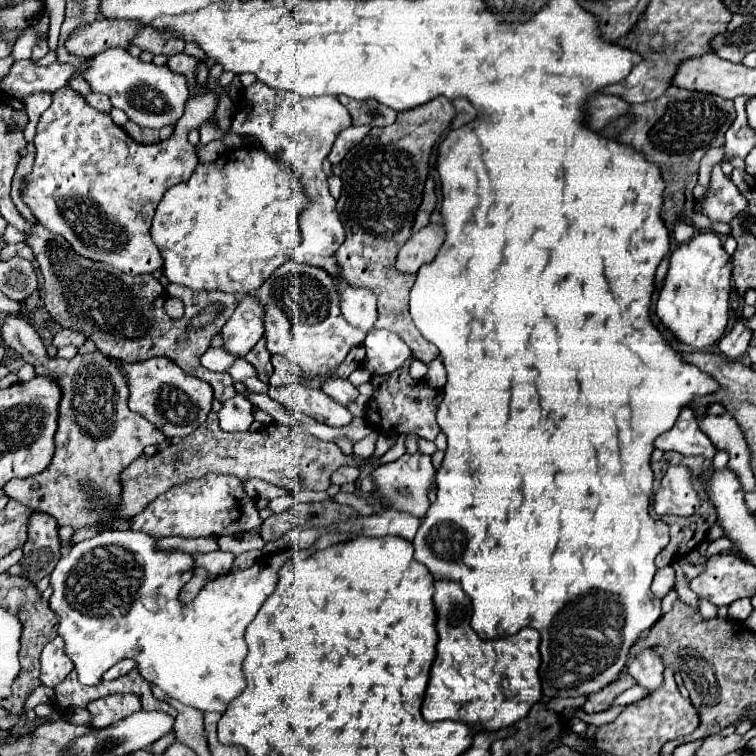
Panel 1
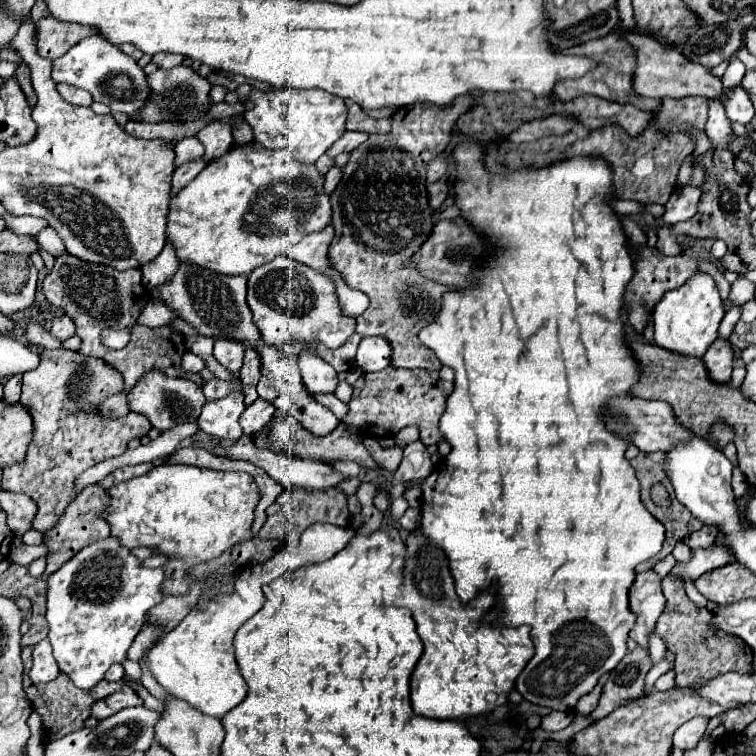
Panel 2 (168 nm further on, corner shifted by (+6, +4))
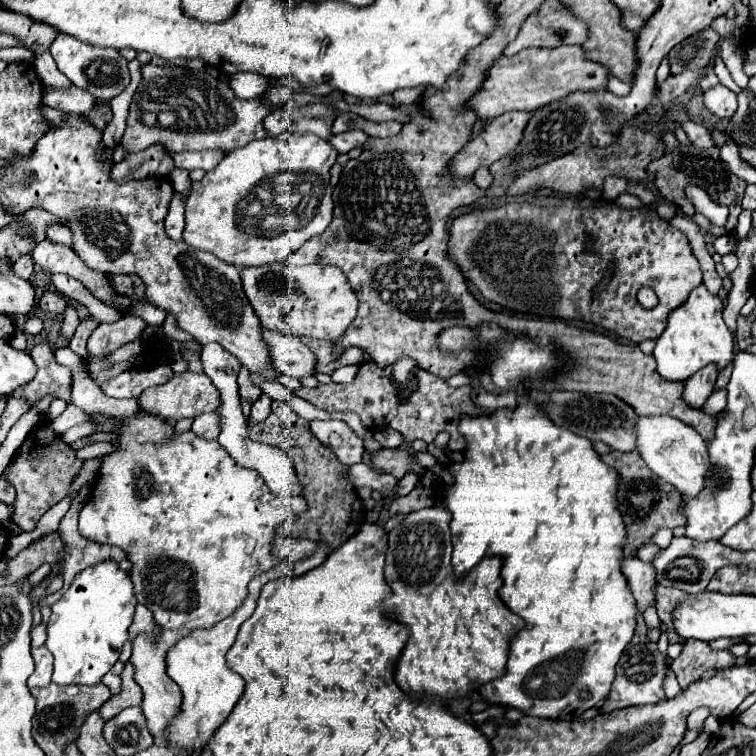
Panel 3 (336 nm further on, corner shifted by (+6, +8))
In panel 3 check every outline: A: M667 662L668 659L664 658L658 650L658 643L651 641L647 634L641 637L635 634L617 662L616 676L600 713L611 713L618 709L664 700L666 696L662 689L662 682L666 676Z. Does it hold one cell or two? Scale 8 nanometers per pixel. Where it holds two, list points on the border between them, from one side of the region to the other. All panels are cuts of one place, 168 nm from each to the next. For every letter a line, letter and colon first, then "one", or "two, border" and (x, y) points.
A: one

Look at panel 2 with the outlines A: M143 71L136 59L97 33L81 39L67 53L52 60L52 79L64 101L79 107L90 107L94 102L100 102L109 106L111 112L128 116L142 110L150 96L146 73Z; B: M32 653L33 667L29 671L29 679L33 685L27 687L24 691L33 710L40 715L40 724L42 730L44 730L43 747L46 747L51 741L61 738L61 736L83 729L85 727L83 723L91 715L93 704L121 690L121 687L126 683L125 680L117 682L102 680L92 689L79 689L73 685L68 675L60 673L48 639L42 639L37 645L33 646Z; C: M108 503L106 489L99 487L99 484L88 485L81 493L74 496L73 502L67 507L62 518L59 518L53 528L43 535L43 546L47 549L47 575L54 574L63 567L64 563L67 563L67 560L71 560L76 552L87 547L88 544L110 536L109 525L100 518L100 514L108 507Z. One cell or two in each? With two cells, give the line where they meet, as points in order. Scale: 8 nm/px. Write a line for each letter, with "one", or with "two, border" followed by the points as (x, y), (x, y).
A: two, border (55, 83), (67, 82), (82, 88), (91, 95), (93, 102)
B: two, border (60, 674), (49, 682), (33, 685)
C: one

